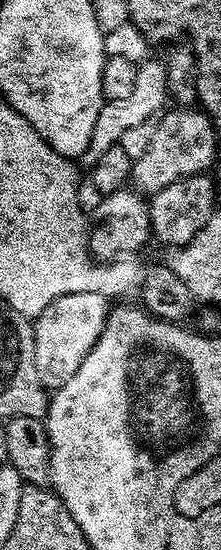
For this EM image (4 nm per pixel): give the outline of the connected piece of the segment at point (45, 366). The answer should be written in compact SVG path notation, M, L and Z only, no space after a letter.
M96 292L60 296L33 319L34 362L43 379L49 380L50 377L54 377L62 378L58 380L70 380L77 375L78 369L82 367L82 361L93 350L94 342L106 326L106 302L107 295Z

